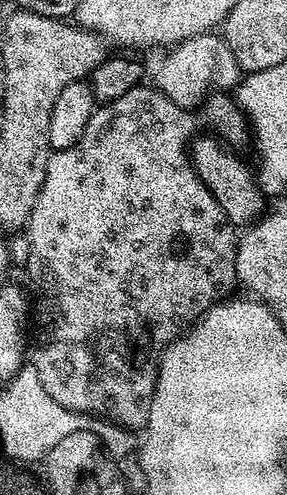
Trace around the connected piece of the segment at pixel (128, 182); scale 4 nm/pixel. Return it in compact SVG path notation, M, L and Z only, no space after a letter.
M139 85L128 89L124 97L116 97L116 101L95 106L88 125L84 125L84 133L80 133L80 141L68 145L68 149L51 150L48 169L44 173L44 185L40 185L40 193L36 197L36 205L32 205L30 222L24 227L30 238L28 261L24 271L30 274L32 291L32 319L38 322L38 336L33 336L32 364L39 374L49 396L57 404L70 407L82 407L81 412L89 414L95 410L105 410L117 419L126 423L141 423L146 405L149 402L151 384L154 383L154 370L158 368L160 353L166 350L169 343L174 342L191 325L201 319L209 307L227 298L230 291L239 282L236 273L236 253L238 252L238 235L236 227L230 223L224 209L217 204L216 197L202 184L190 163L188 150L192 136L195 134L194 119L189 110L176 105L164 93L153 85Z

